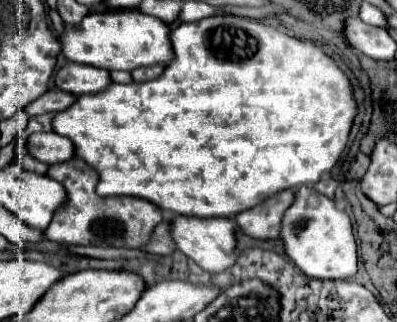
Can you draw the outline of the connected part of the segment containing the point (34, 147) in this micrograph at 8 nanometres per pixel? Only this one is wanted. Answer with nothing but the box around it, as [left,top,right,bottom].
[22,133,74,165]

